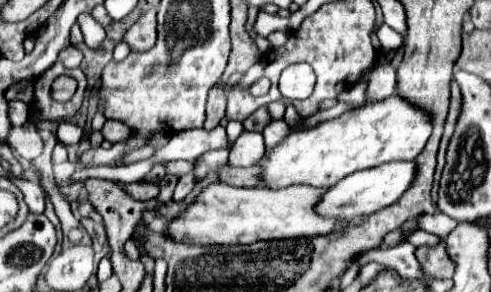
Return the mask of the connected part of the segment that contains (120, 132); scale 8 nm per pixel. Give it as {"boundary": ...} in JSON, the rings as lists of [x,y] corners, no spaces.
{"boundary":[[[107,120],[105,126],[103,126],[103,130],[101,130],[101,134],[103,134],[105,140],[109,140],[109,142],[115,144],[115,142],[125,140],[131,134],[131,130],[123,122],[119,122],[119,120]]]}

